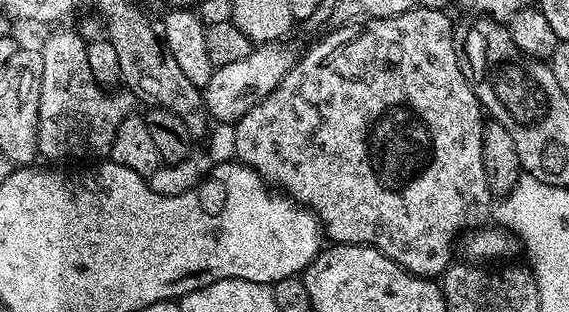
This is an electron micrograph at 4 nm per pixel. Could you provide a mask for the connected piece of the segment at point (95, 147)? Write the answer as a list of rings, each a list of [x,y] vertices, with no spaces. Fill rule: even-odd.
[[[55,29],[47,38],[44,39],[43,45],[39,49],[41,55],[41,91],[39,92],[39,152],[40,158],[44,157],[44,162],[47,163],[59,163],[55,161],[83,161],[86,157],[95,157],[99,159],[104,156],[110,150],[113,139],[115,138],[115,132],[119,124],[124,121],[126,117],[132,116],[133,110],[131,109],[135,105],[135,101],[127,93],[111,93],[115,91],[108,91],[104,86],[100,85],[95,80],[95,76],[89,71],[89,63],[87,62],[87,41],[84,38],[79,38],[79,33],[75,29]]]

